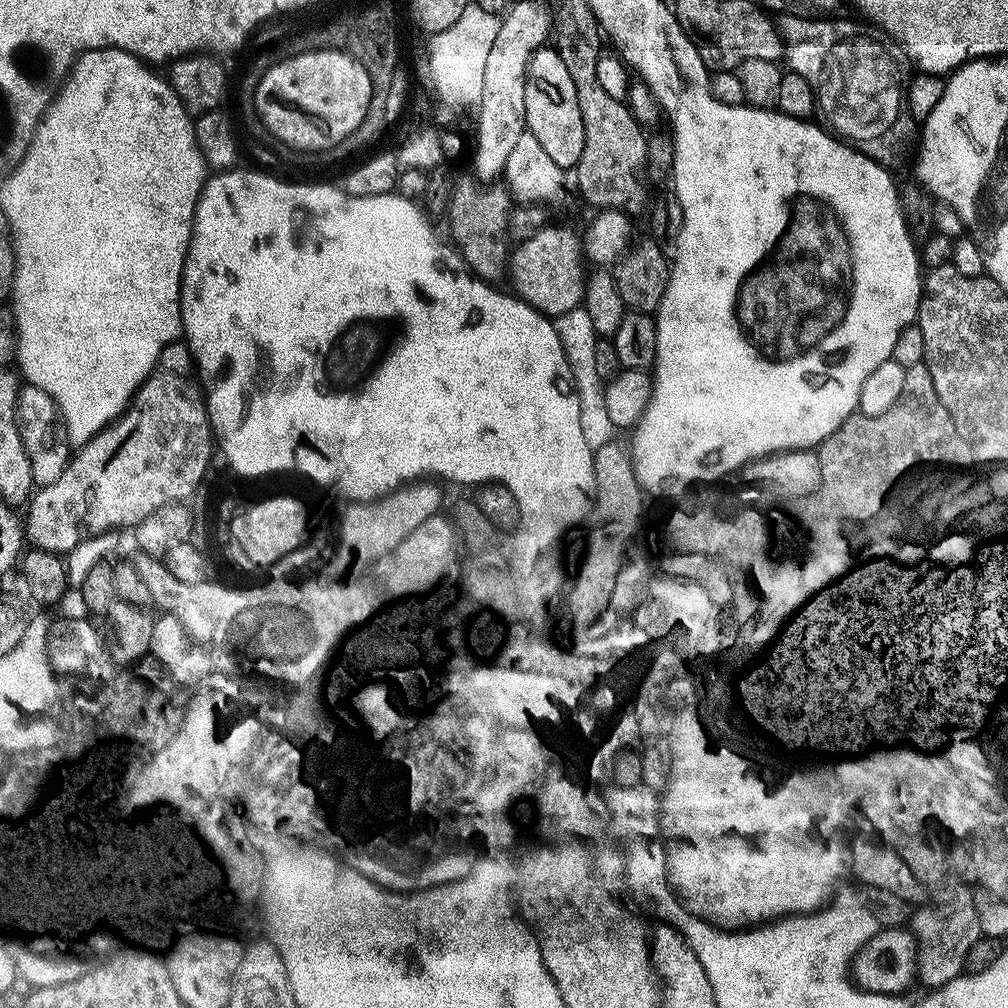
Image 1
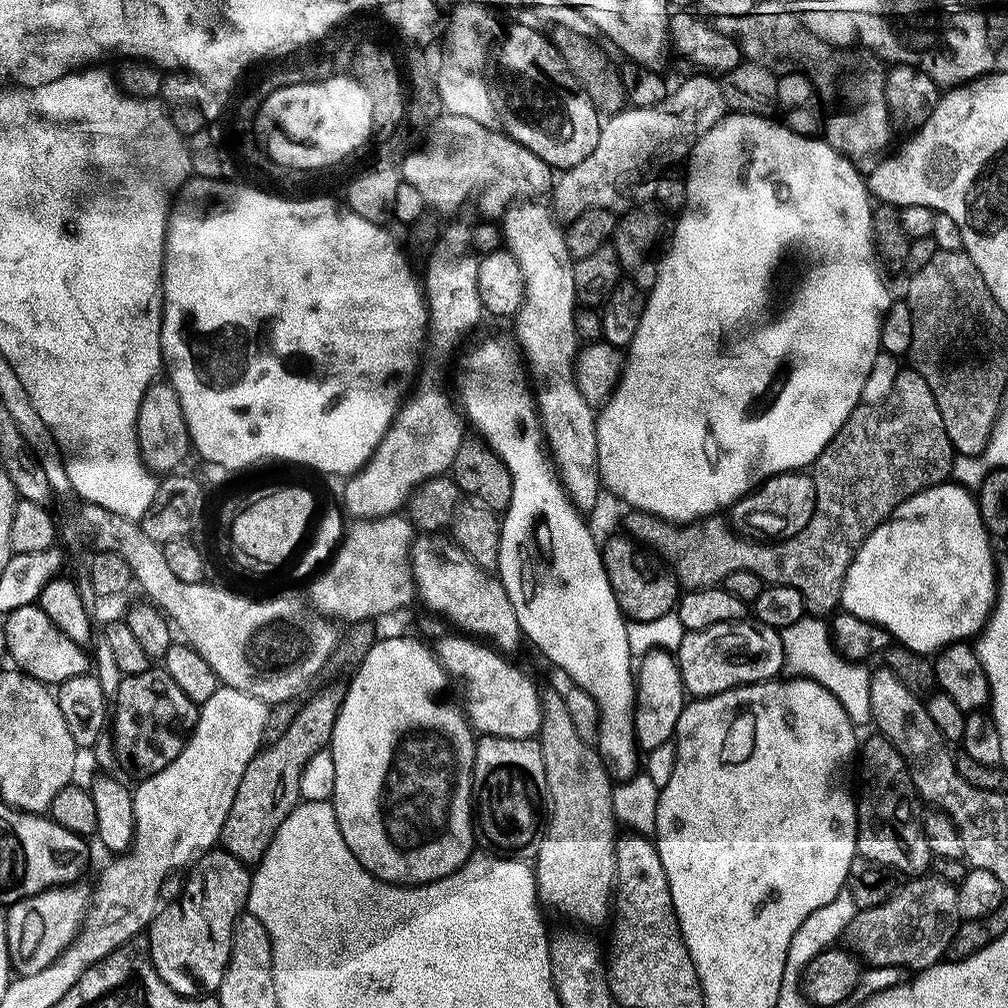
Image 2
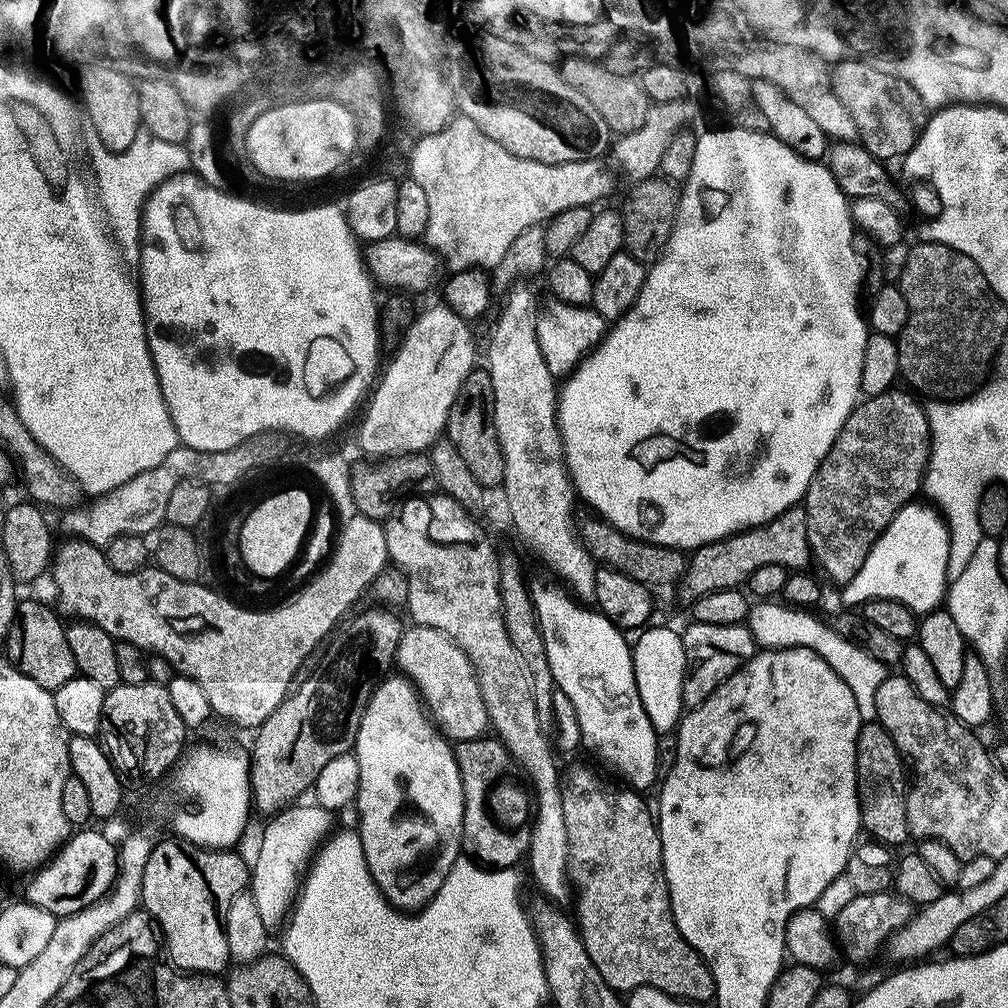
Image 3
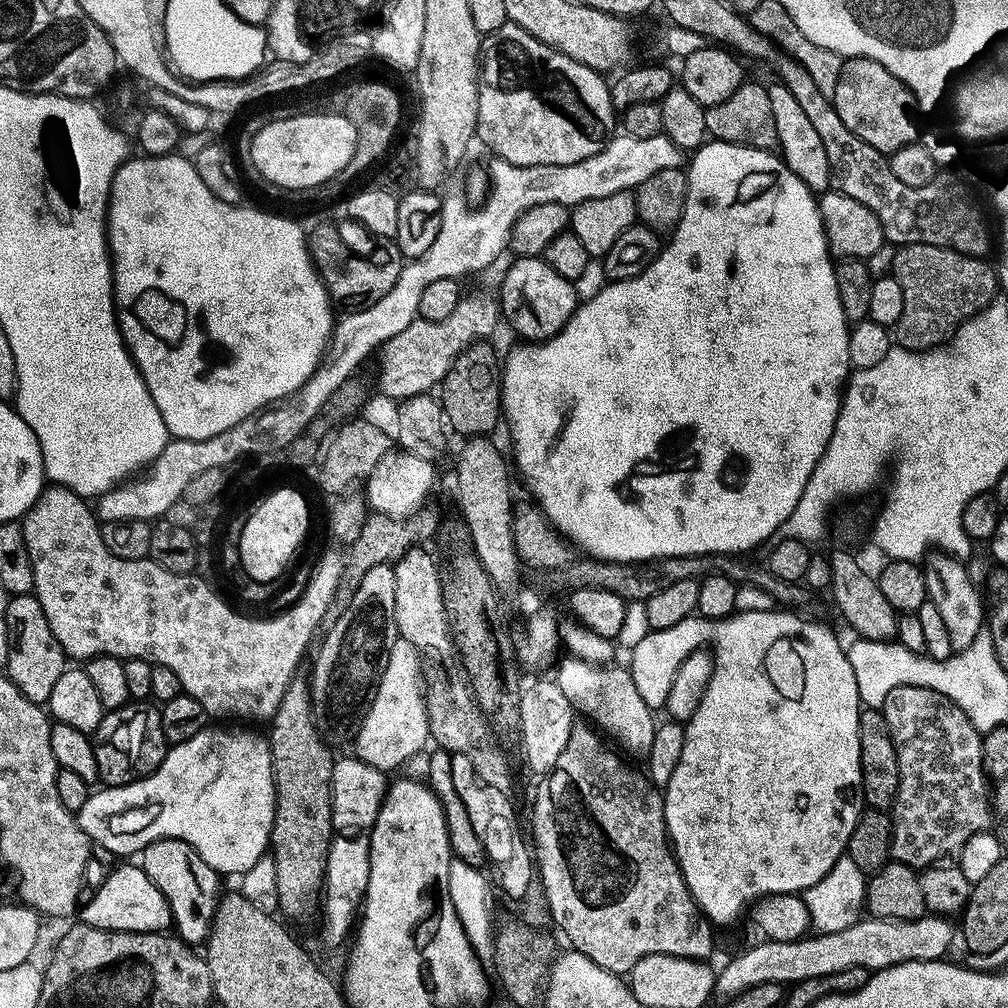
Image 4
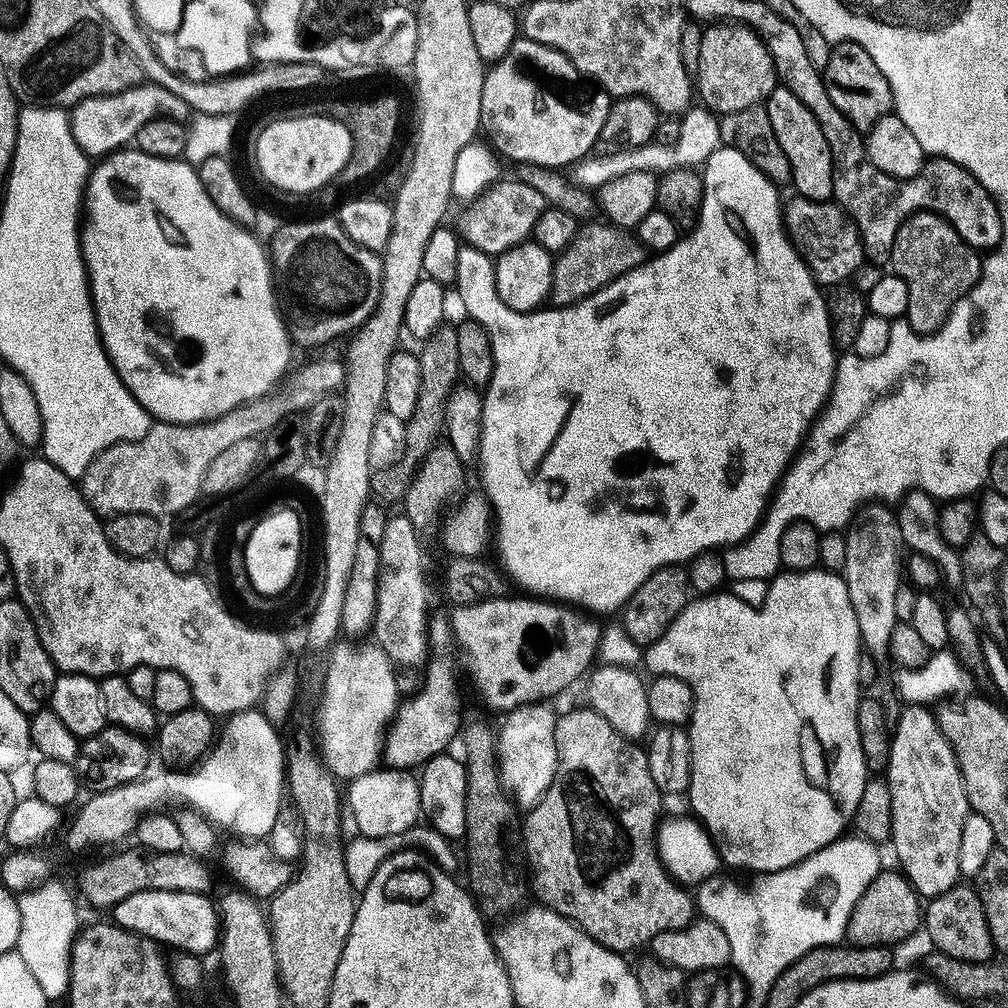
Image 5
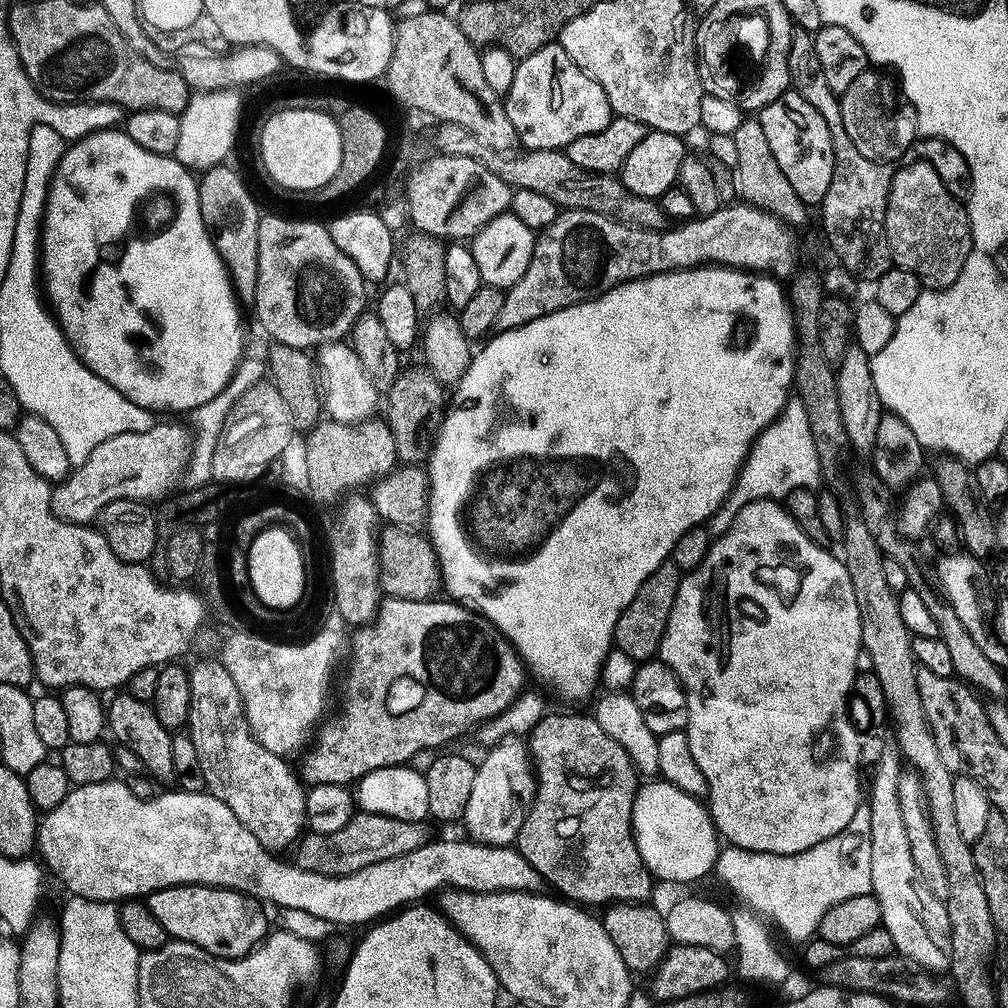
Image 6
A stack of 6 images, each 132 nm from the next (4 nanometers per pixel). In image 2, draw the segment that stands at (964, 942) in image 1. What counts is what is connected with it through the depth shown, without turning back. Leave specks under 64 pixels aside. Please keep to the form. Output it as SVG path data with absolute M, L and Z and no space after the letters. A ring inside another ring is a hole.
M935 874L912 878L905 884L908 884L905 888L904 885L897 887L894 895L882 906L874 906L865 912L857 911L854 922L850 922L848 927L846 944L865 965L873 964L876 968L913 968L913 973L919 974L935 964L945 963L951 953L952 943L962 923L958 906L960 889Z

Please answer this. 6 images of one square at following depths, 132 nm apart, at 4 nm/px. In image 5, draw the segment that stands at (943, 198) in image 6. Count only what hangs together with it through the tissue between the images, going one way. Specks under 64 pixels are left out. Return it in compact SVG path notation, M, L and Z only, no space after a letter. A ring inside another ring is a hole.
M917 212L898 230L890 268L909 287L908 324L914 332L931 334L940 331L959 300L969 296L974 286L980 284L984 260L942 216L935 212Z

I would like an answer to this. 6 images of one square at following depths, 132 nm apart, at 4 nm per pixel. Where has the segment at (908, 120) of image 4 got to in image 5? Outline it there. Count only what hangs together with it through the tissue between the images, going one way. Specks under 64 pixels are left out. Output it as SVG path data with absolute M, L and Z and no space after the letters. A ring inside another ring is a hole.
M857 43L837 45L832 51L831 60L824 69L824 73L834 106L838 107L838 110L841 110L847 120L862 134L870 132L871 128L881 118L889 115L895 107L893 90L886 76L882 74L874 58L871 58L870 54Z

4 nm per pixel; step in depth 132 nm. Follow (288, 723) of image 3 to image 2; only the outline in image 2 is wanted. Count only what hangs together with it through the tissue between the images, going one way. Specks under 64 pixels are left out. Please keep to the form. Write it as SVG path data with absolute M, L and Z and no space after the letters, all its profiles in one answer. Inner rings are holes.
M344 686L318 693L309 704L301 707L298 718L294 718L294 726L290 726L280 740L269 743L252 759L242 778L242 786L238 786L238 798L234 798L234 806L220 835L223 851L247 866L258 866L264 861L282 822L286 822L297 804L301 803L303 772L316 754L331 745L334 726L347 697L348 690Z

